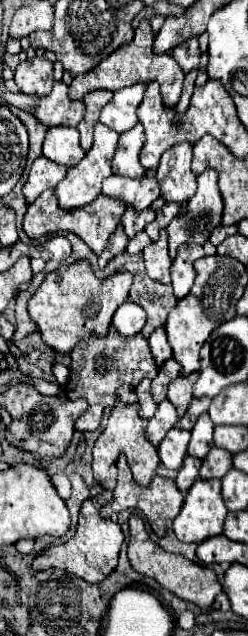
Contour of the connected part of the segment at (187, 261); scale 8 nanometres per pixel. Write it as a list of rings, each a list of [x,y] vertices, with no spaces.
[[[181,246],[177,250],[177,256],[171,266],[171,278],[173,278],[171,284],[173,284],[177,298],[183,298],[185,294],[189,294],[189,290],[195,282],[195,276],[197,276],[193,262],[203,256],[205,256],[203,246]]]

